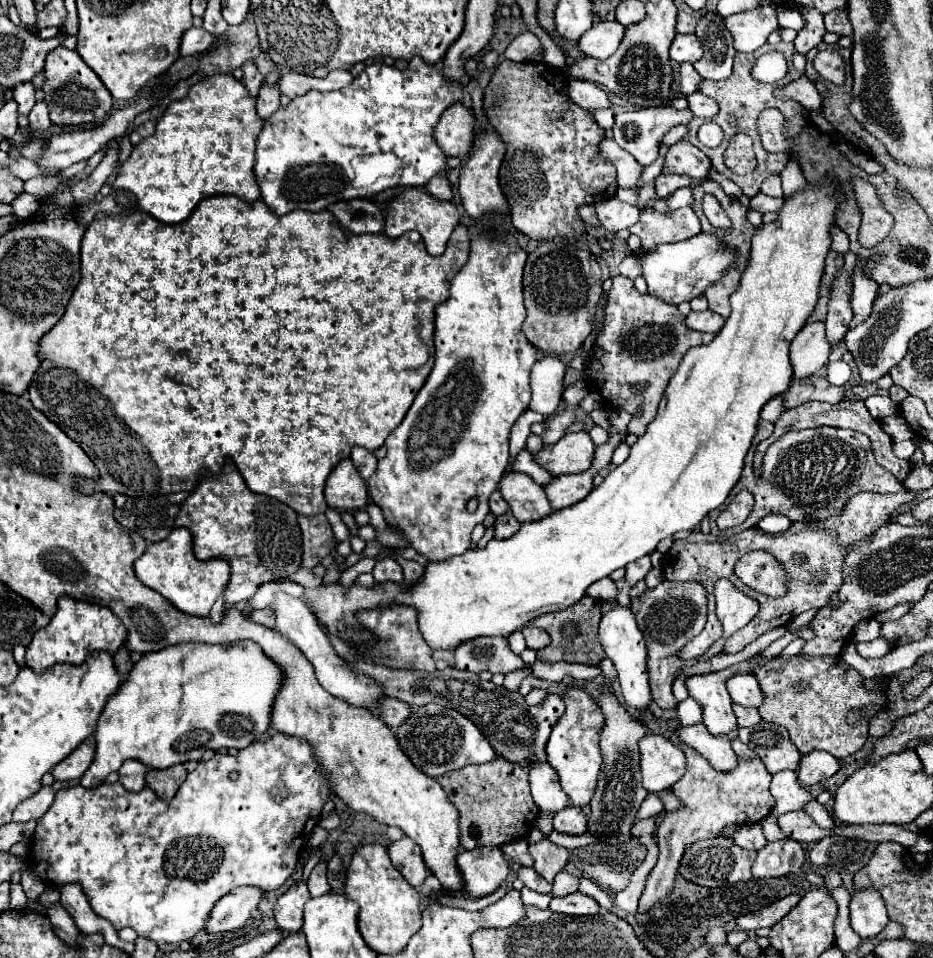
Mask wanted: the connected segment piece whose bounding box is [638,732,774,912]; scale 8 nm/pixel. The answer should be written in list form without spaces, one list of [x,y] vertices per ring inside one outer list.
[[[672,732],[670,740],[676,746],[680,746],[684,750],[684,756],[686,756],[686,774],[672,786],[672,792],[686,804],[686,808],[678,810],[678,812],[666,812],[658,830],[656,830],[660,856],[658,856],[658,862],[652,868],[648,882],[646,882],[646,888],[642,892],[642,898],[638,904],[640,912],[646,912],[660,898],[664,898],[672,892],[674,876],[680,868],[680,860],[682,860],[688,844],[718,836],[720,830],[728,824],[760,822],[774,808],[774,798],[770,794],[772,774],[766,770],[766,766],[762,764],[760,758],[754,762],[748,762],[748,760],[738,757],[736,772],[716,772],[706,762],[704,756],[700,756],[694,748],[682,744],[678,734]]]

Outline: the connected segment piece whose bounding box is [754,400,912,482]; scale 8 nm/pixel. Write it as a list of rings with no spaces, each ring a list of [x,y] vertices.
[[[842,400],[842,402],[838,402],[838,404],[826,404],[826,402],[808,402],[808,404],[802,404],[802,406],[796,406],[796,408],[792,408],[792,410],[786,410],[780,418],[778,418],[778,422],[776,422],[776,430],[774,430],[774,434],[768,438],[768,440],[762,440],[760,444],[758,444],[758,448],[756,448],[756,454],[754,454],[754,472],[758,474],[760,472],[760,468],[762,468],[762,456],[766,454],[766,450],[768,450],[768,446],[774,442],[774,440],[778,440],[782,434],[786,434],[788,430],[804,430],[804,428],[818,428],[818,426],[834,426],[834,428],[850,428],[850,430],[856,430],[856,432],[862,432],[862,434],[866,434],[868,438],[870,438],[870,442],[872,442],[872,452],[874,452],[874,458],[876,458],[876,462],[882,466],[882,468],[886,468],[888,472],[892,472],[900,482],[904,482],[906,480],[906,476],[908,476],[908,472],[912,470],[912,464],[908,462],[908,460],[900,460],[898,456],[894,456],[894,452],[892,452],[892,440],[890,440],[890,436],[886,436],[886,432],[884,432],[884,428],[882,428],[882,424],[868,412],[868,408],[864,406],[864,402],[862,400],[858,400],[858,402],[850,402],[850,400]]]

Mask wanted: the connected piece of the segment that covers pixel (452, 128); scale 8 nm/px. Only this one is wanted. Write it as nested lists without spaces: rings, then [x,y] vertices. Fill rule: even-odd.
[[[452,104],[440,116],[434,138],[446,156],[464,158],[470,152],[474,140],[474,116],[462,104]]]

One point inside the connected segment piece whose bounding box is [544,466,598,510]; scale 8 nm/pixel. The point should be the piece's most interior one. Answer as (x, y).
(564, 491)

